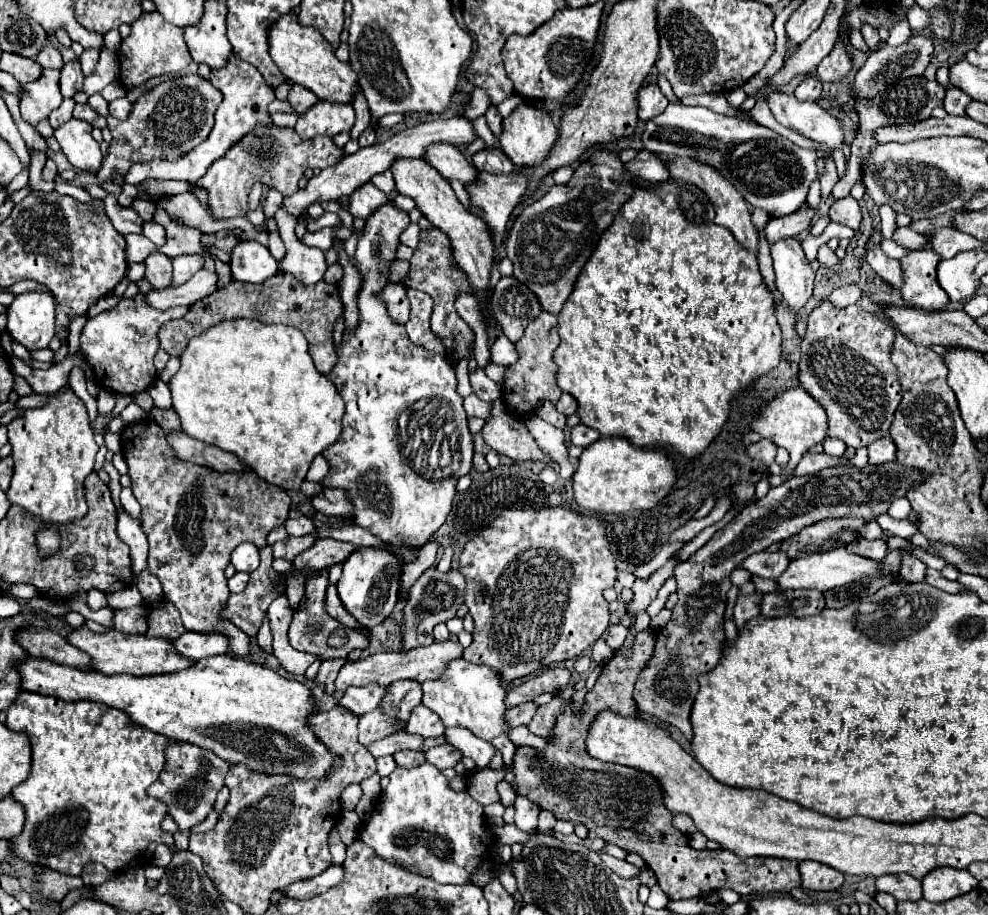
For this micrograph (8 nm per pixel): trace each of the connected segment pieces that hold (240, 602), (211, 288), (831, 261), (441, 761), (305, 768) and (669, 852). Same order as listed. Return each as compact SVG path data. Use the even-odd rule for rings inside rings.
M271 547L261 548L260 565L249 577L249 583L245 587L245 591L231 595L227 601L227 607L223 611L223 615L227 619L231 619L245 635L249 637L257 637L257 631L263 623L263 617L269 609L269 603L285 593L285 585L279 583L279 587L271 587L273 579L279 577L279 573L271 567L273 555L271 555Z
M199 269L193 279L181 287L171 287L163 291L151 291L145 295L145 301L155 309L169 309L177 305L193 305L195 301L215 293L219 289L219 275L207 269Z
M821 245L819 253L817 253L817 261L819 261L823 267L833 267L833 265L837 265L837 263L839 263L837 255L835 255L827 245Z
M441 745L441 747L433 747L425 753L427 763L431 763L437 769L445 769L445 767L453 767L457 761L461 761L461 753L453 747L453 745Z
M215 655L215 657L207 657L207 659L201 659L197 661L195 665L191 665L189 669L181 669L181 673L165 673L165 675L157 675L157 677L133 677L133 675L101 675L101 673L93 673L93 671L83 671L83 669L75 669L75 667L65 667L65 665L59 665L59 663L53 663L49 659L35 659L35 657L29 657L29 661L21 661L21 691L33 691L33 693L43 693L43 695L51 695L51 697L57 697L61 701L79 701L79 699L87 699L87 701L97 701L97 703L105 703L113 709L119 709L123 713L127 713L129 721L137 727L145 727L145 729L151 729L153 733L159 733L159 735L165 735L167 739L171 741L185 741L185 743L193 743L193 745L199 745L199 747L207 747L209 751L213 751L217 757L225 759L227 763L243 763L247 765L249 769L257 771L257 773L289 773L289 775L295 775L299 779L323 779L327 777L329 769L331 769L331 763L333 763L333 755L327 751L327 747L323 743L317 741L315 733L307 727L307 717L313 713L313 699L311 699L311 691L303 685L303 683L297 683L293 679L285 679L281 677L279 673L263 667L263 665L257 665L257 663L251 663L251 661L245 661L245 659L233 659L231 655Z
M653 631L637 633L627 655L619 651L603 665L599 679L593 689L585 695L585 703L581 713L575 711L573 701L563 705L563 711L557 713L555 727L547 737L547 749L535 749L517 745L513 755L513 783L517 795L527 797L541 809L547 809L555 815L555 819L569 821L573 825L583 823L593 835L603 841L625 849L627 853L637 853L645 859L647 867L655 873L657 885L671 899L689 899L689 897L705 897L711 891L721 887L729 887L739 895L755 895L755 893L771 893L771 891L791 891L793 887L801 887L801 877L797 869L797 861L789 859L773 859L773 857L753 857L741 859L727 849L717 851L695 851L687 845L687 837L671 825L673 813L665 809L661 799L661 787L655 779L643 771L605 763L593 759L585 753L585 737L593 717L601 709L613 709L621 715L637 715L635 701L631 697L633 685L651 659L655 649ZM637 831L645 831L651 835L651 843L643 843L637 839Z

